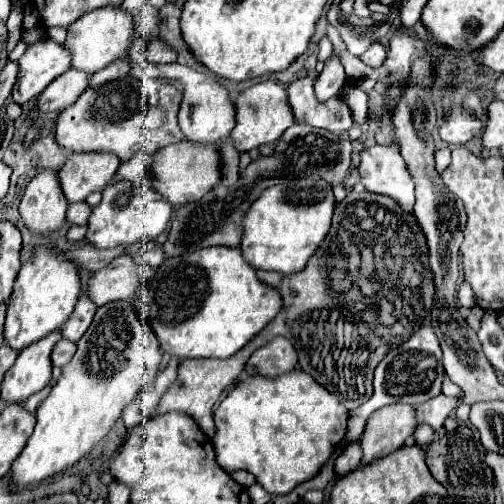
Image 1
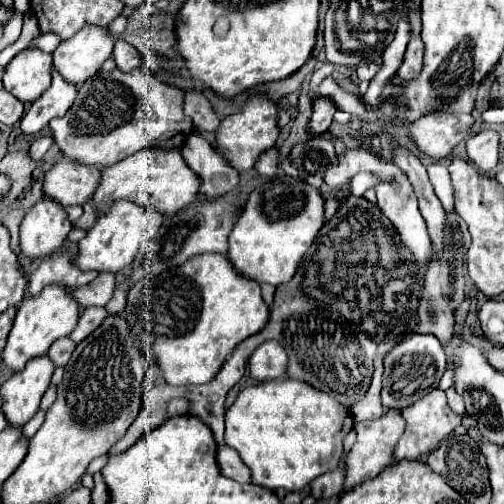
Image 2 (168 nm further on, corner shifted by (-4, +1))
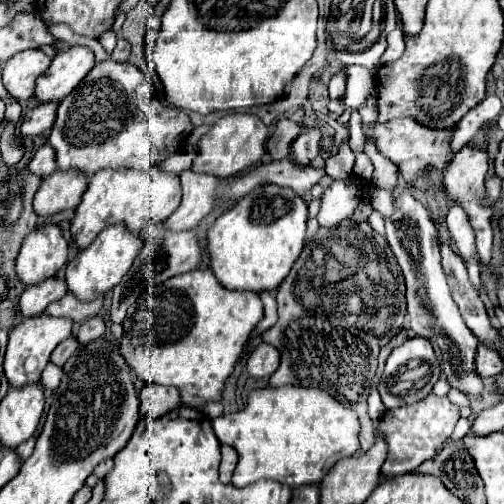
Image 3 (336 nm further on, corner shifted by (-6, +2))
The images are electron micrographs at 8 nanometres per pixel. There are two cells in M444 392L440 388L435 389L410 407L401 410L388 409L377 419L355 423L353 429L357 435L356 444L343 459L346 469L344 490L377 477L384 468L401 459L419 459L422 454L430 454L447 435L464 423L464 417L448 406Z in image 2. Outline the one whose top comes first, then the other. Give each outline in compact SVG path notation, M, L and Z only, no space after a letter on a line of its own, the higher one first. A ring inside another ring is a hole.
M440 388L435 389L410 407L400 410L406 422L406 430L396 444L394 450L395 462L401 461L401 459L419 459L422 454L430 454L440 446L441 441L447 435L452 434L456 427L464 423L464 417L456 414L448 406L446 393L444 392Z
M388 409L377 419L355 423L353 429L356 431L357 440L343 459L346 469L344 490L377 477L384 468L394 464L394 450L406 430L406 422L399 409Z

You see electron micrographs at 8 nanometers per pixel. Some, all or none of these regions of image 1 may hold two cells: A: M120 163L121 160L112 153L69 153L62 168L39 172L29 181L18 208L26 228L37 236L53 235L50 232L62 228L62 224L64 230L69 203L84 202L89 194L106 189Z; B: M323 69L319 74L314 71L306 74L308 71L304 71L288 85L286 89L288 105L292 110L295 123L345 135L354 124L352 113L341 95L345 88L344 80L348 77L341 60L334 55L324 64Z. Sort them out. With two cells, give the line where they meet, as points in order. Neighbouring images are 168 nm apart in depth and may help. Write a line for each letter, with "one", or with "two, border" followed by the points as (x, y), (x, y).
A: two, border (57, 171), (57, 182), (68, 203)
B: two, border (318, 74), (313, 83), (313, 92), (320, 102), (326, 101), (332, 96), (340, 95)

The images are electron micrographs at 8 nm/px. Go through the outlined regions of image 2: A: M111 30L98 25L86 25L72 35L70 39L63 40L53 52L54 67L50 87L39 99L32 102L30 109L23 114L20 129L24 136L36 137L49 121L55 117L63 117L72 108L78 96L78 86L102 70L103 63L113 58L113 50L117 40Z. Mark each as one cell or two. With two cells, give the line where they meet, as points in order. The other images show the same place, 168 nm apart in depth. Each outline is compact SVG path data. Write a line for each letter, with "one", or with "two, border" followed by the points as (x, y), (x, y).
A: two, border (54, 67), (65, 80), (77, 86)

